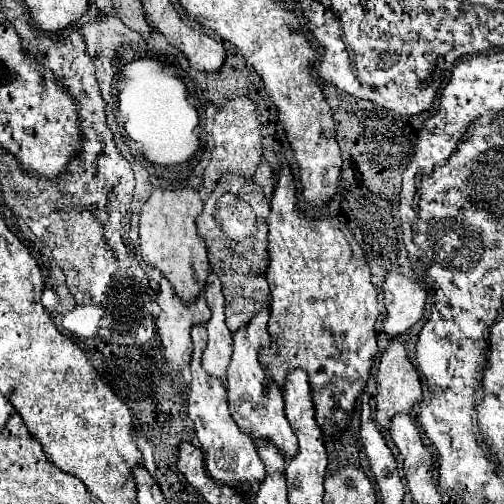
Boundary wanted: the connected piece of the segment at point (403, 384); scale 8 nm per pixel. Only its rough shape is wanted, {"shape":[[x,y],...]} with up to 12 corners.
{"shape":[[391,337],[377,371],[375,419],[421,401],[421,381],[405,341]]}

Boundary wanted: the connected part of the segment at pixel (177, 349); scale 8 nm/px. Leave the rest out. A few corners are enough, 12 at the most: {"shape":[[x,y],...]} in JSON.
{"shape":[[159,283],[157,331],[167,363],[191,359],[191,327],[211,317],[199,295],[185,303]]}

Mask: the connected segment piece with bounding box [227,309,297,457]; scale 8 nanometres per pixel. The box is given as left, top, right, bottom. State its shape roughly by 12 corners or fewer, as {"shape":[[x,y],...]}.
{"shape":[[269,311],[233,333],[229,409],[241,431],[297,453],[281,387],[259,363]]}

